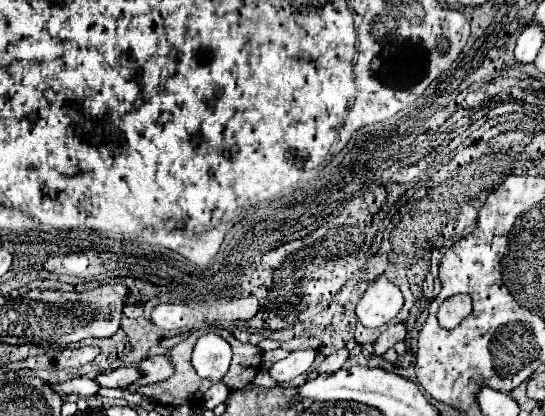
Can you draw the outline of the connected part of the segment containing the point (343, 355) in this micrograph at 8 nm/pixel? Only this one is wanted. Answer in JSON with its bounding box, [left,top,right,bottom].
[308,347,350,379]

